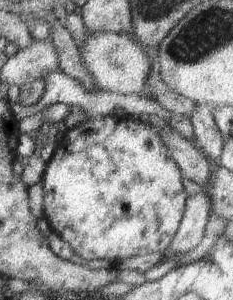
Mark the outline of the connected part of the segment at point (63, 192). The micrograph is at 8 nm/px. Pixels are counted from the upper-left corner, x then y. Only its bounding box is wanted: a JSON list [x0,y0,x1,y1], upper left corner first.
[42,117,189,266]

